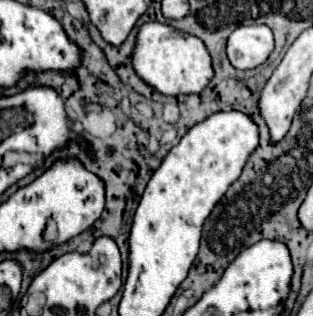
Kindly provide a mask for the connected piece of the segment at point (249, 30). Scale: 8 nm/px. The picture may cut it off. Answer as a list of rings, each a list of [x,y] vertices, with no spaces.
[[[266,24],[240,26],[228,38],[228,60],[238,70],[260,66],[274,50],[272,30]]]

